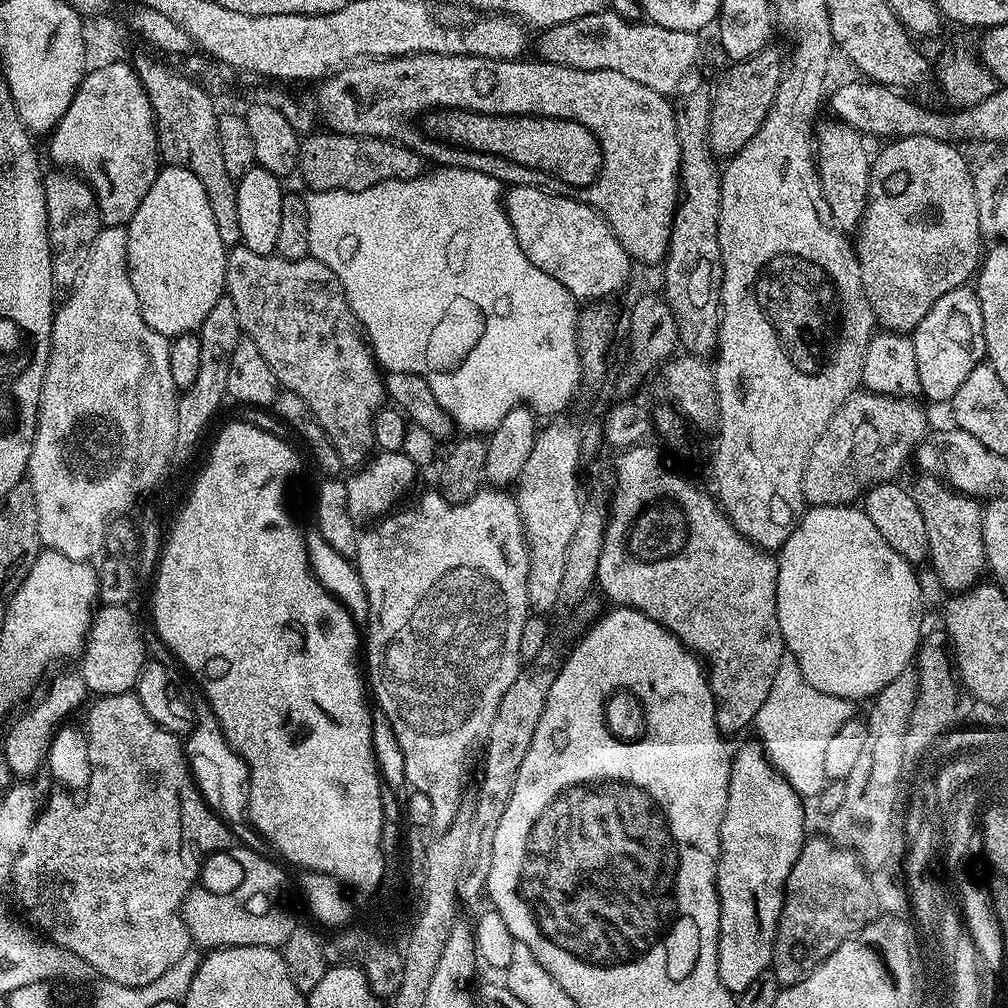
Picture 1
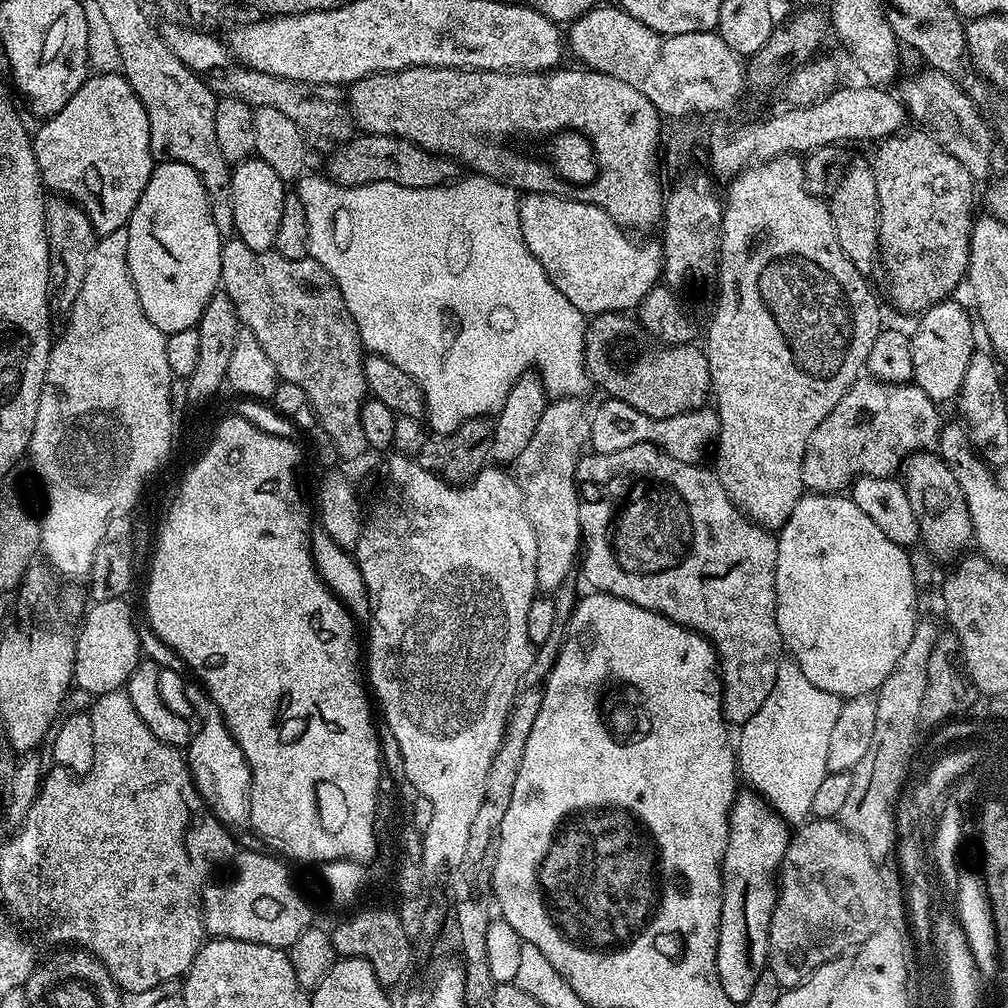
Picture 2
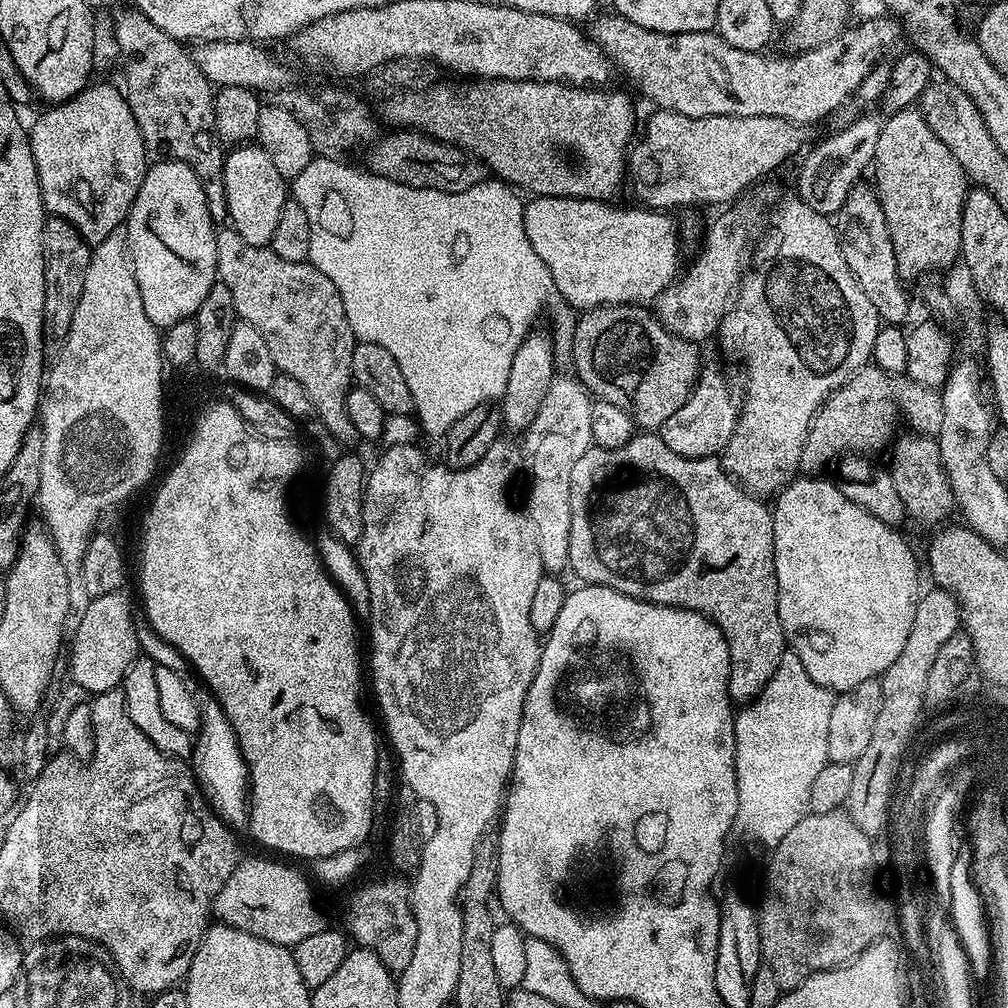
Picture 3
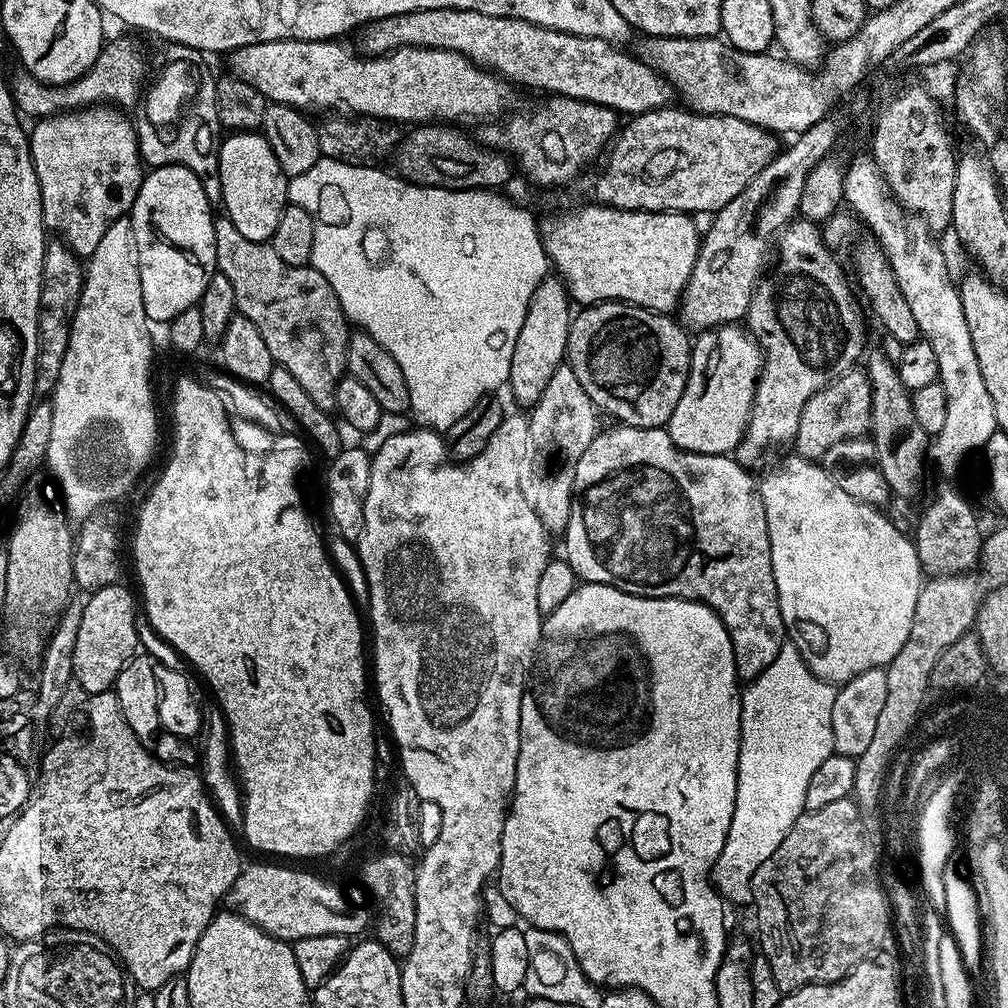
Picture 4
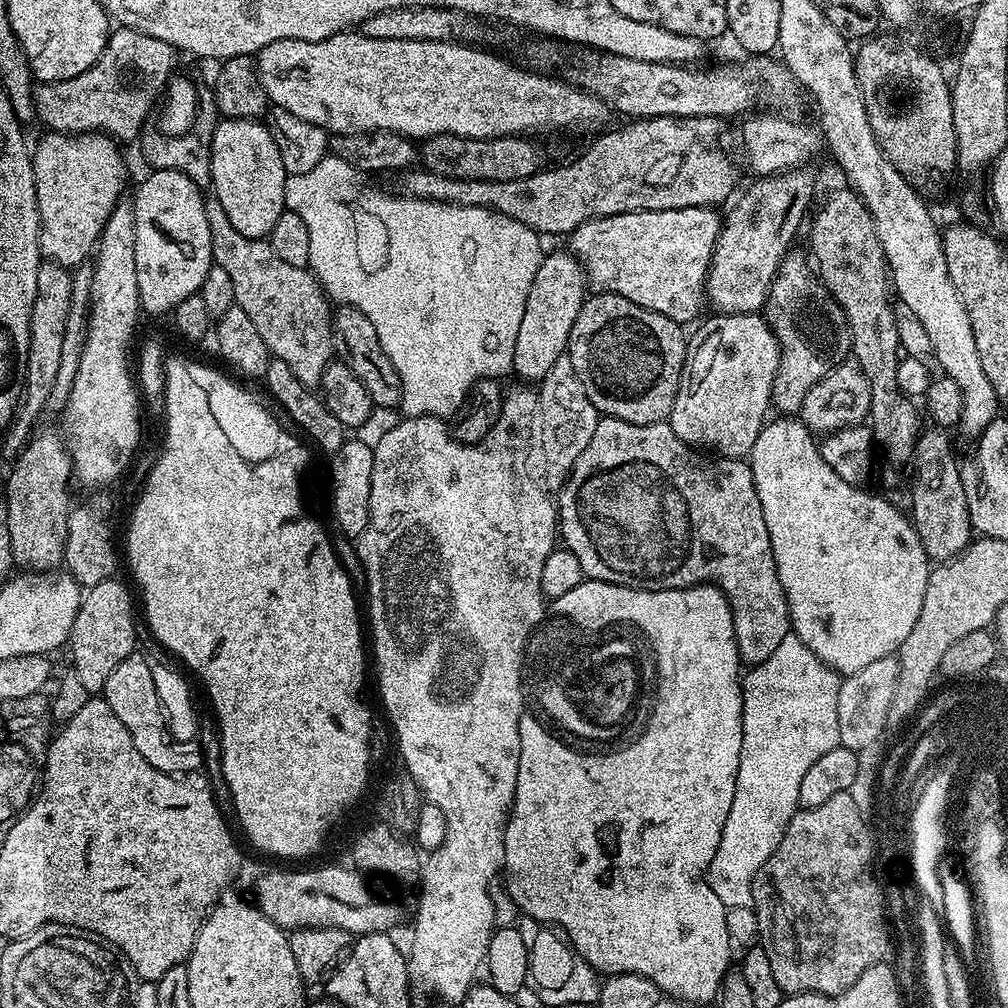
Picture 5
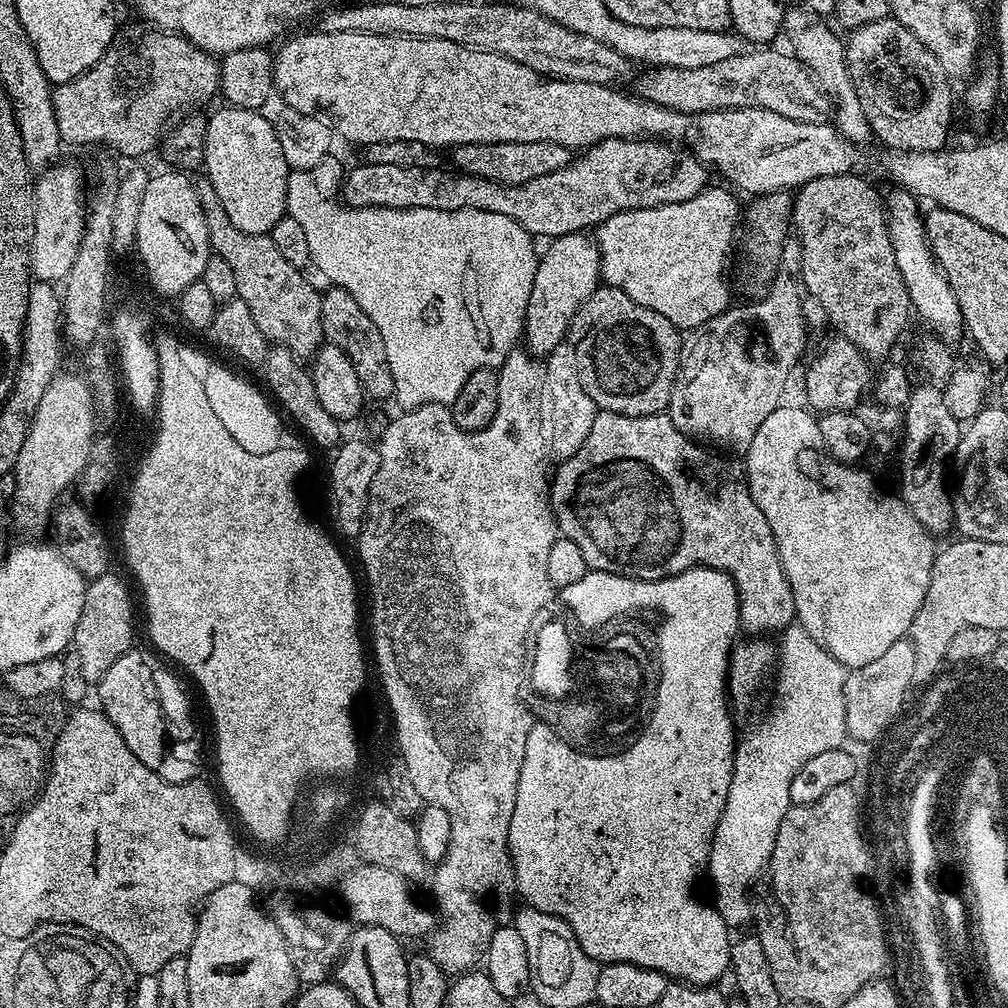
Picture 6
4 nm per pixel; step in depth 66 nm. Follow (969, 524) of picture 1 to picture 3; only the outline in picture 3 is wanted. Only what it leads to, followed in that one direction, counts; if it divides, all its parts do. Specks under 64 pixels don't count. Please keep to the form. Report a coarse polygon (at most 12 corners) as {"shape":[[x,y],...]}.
{"shape":[[902,432],[890,471],[904,511],[927,526],[956,508],[939,443]]}

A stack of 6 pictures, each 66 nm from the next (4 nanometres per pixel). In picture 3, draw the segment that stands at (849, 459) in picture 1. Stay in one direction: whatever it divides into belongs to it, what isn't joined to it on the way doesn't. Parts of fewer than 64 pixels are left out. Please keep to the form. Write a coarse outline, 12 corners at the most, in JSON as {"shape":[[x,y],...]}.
{"shape":[[869,362],[812,417],[800,468],[939,437],[939,391]]}

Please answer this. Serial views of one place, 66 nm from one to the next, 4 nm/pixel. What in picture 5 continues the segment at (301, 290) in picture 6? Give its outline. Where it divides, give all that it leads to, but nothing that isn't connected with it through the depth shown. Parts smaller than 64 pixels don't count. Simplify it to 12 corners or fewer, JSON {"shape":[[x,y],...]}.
{"shape":[[205,199],[215,267],[269,353],[315,389],[334,308],[308,268]]}

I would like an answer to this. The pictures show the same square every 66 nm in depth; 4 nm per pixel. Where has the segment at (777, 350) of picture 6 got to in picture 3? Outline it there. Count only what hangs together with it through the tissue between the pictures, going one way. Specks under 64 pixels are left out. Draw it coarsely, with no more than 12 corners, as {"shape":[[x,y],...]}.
{"shape":[[707,361],[690,398],[661,421],[674,454],[715,457],[740,405],[723,370]]}

